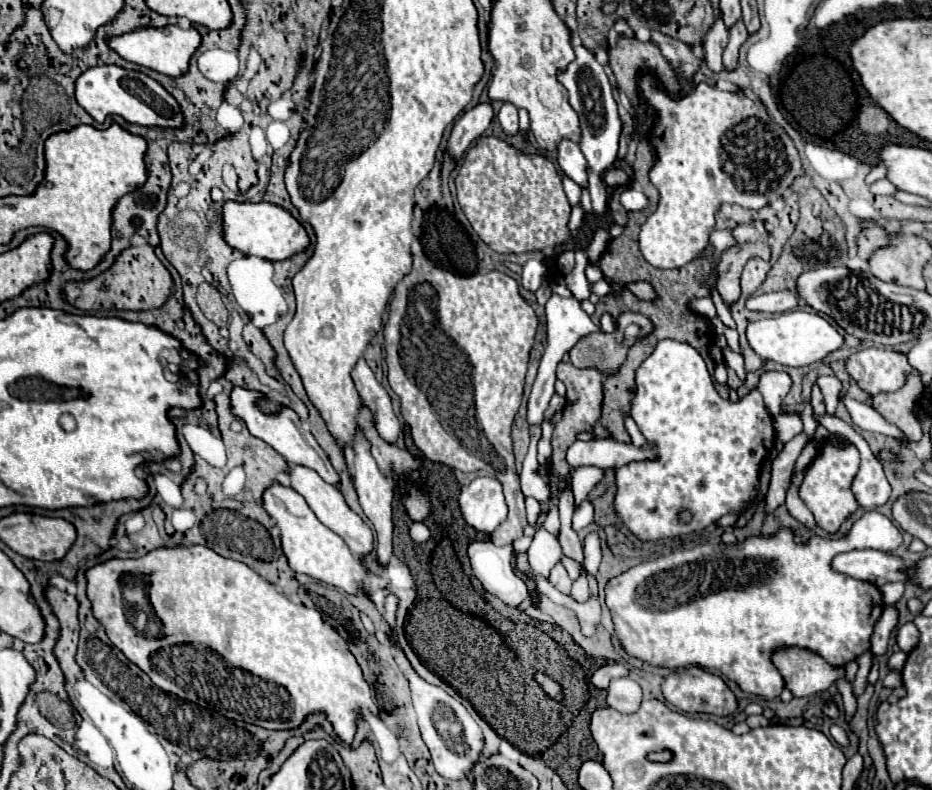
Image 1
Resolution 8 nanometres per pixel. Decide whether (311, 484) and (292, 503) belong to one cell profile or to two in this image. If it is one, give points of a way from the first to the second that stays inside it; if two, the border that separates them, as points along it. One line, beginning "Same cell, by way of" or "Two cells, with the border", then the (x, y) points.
Two cells, with the border (291, 488), (305, 498), (305, 502), (313, 511), (313, 514), (329, 530), (333, 530), (335, 534), (343, 538), (354, 555)

